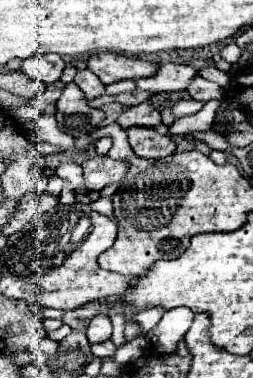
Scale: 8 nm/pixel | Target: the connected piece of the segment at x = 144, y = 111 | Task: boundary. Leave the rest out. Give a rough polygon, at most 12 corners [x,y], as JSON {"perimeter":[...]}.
{"perimeter":[[149,100],[127,108],[117,122],[131,126],[161,124],[161,108],[173,100]]}

